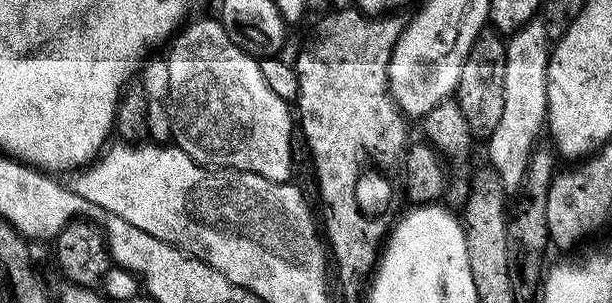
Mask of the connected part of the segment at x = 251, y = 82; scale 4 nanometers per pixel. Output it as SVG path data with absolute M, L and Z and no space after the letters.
M212 17L191 22L171 39L166 50L170 68L168 115L172 142L200 165L246 171L275 182L289 181L293 177L292 130L294 134L294 114L289 103L267 86L259 61L230 40L219 20Z

